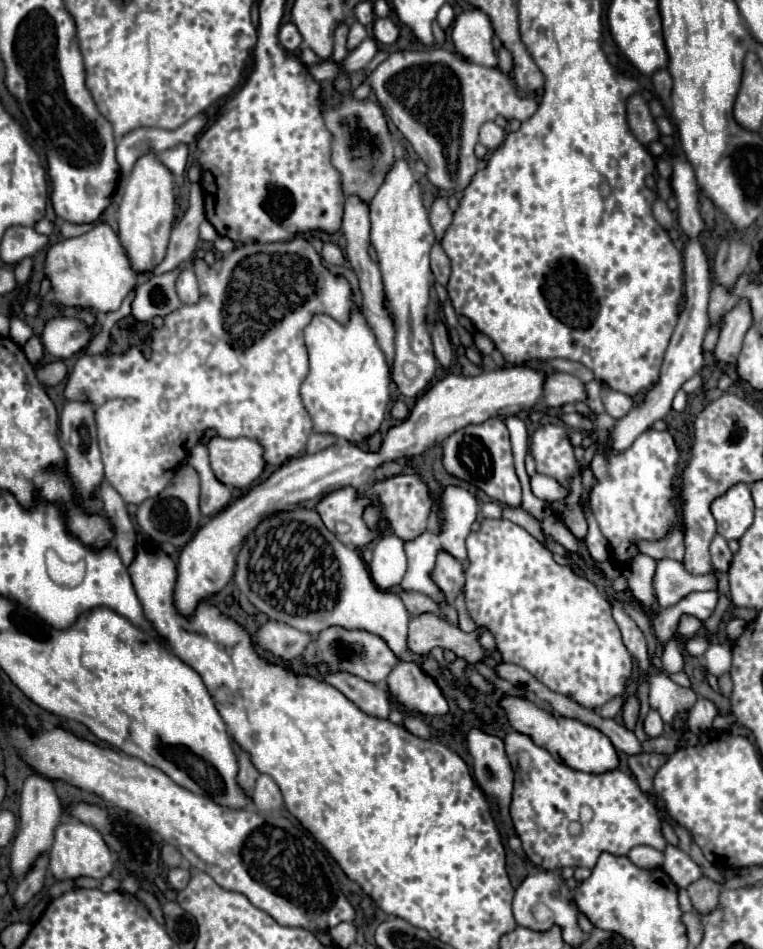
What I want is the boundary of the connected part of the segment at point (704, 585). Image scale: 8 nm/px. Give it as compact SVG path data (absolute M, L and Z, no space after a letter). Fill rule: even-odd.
M664 558L656 562L656 574L652 578L652 588L660 608L674 606L680 598L696 590L714 590L716 580L712 576L694 576L684 570L676 560Z

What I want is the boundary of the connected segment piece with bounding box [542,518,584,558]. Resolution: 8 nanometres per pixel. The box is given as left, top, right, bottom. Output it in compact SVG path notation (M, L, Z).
M552 518L552 520L542 520L542 530L544 530L544 534L548 534L554 542L562 544L568 552L578 554L580 558L584 558L582 552L580 552L580 548L578 548L580 540L578 540L578 538L576 538L576 536L574 536L566 526L564 526L564 522L558 524L556 518Z

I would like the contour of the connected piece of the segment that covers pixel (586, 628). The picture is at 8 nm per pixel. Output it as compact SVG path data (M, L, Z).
M484 518L480 530L468 536L466 548L470 560L464 586L466 608L476 626L484 626L494 634L504 662L526 668L552 692L566 694L586 708L600 708L624 692L626 678L632 672L632 656L622 644L622 636L610 614L608 600L592 582L576 576L568 566L558 566L548 548L534 540L524 528L504 518Z

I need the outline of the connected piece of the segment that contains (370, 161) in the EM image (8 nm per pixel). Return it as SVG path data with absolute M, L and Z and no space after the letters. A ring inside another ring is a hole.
M348 98L340 102L336 108L324 110L324 122L326 128L332 132L332 164L342 174L342 186L344 194L358 194L362 200L370 202L370 198L376 194L380 184L384 182L384 174L388 172L390 164L396 158L398 142L392 138L386 126L384 112L378 102L358 102L354 98Z

